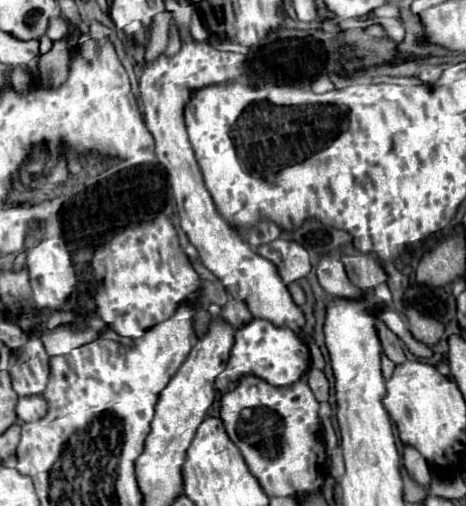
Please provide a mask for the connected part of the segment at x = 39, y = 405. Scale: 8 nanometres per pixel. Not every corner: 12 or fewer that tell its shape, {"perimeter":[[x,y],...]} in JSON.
{"perimeter":[[42,396],[18,400],[16,414],[22,422],[36,422],[48,412]]}

